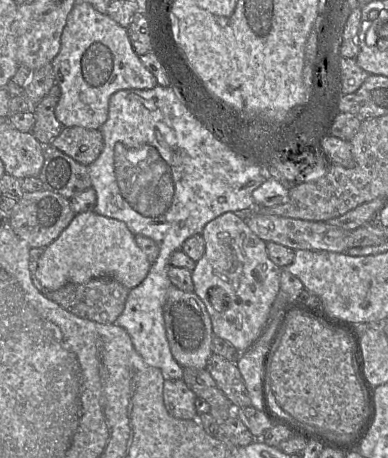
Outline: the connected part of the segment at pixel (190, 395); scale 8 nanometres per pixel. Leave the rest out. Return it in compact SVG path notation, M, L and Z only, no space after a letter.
M165 379L163 387L164 404L168 413L177 419L197 419L195 406L197 395L182 379Z

